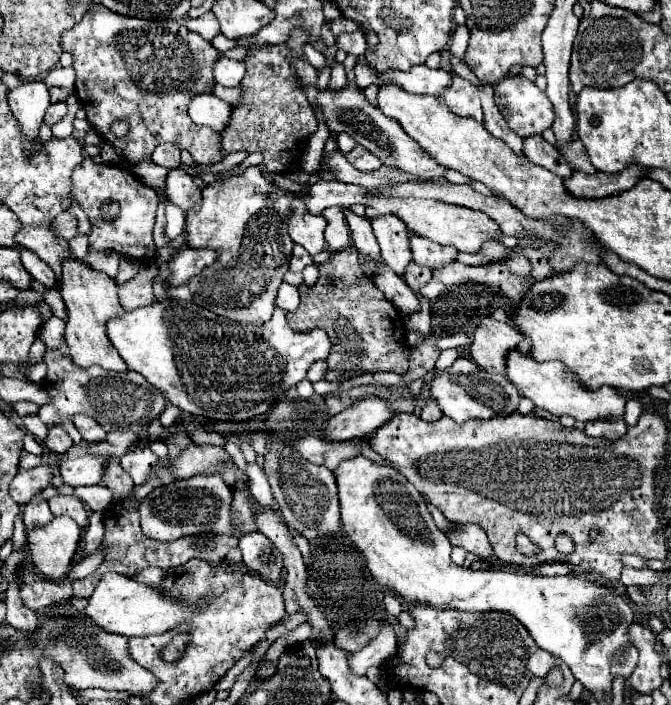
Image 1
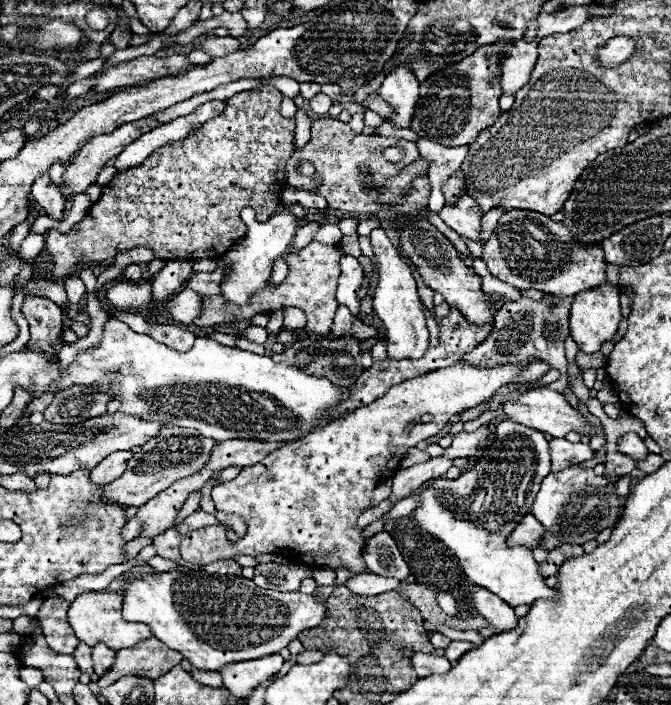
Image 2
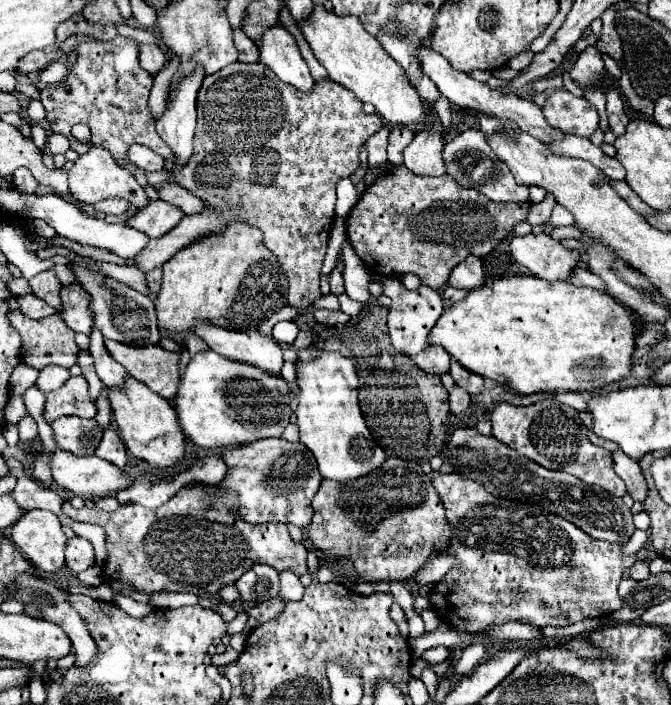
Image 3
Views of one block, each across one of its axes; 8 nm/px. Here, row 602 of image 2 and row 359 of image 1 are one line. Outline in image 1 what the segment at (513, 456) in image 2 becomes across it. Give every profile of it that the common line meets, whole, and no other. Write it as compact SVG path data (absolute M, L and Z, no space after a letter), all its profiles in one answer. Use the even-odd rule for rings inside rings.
M512 350L506 360L508 366L508 380L518 388L518 392L534 402L534 406L544 408L556 416L572 416L580 422L592 422L592 420L620 420L624 416L626 396L620 394L616 388L602 386L598 390L580 390L576 380L566 374L564 364L560 362L536 362L528 354L518 354L518 350Z

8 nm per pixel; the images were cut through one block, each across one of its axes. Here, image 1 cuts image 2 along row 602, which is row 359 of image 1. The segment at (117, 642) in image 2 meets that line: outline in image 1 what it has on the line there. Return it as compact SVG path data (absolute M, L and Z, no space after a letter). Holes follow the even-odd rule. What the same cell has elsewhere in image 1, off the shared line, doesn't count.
M70 258L62 264L62 284L60 294L64 298L64 304L68 308L68 324L66 324L66 344L70 348L70 358L78 368L90 368L90 366L102 366L104 370L114 372L128 372L126 362L120 358L112 342L106 334L106 324L112 318L120 318L124 314L116 290L118 284L114 278L110 278L104 272L88 268L84 262Z

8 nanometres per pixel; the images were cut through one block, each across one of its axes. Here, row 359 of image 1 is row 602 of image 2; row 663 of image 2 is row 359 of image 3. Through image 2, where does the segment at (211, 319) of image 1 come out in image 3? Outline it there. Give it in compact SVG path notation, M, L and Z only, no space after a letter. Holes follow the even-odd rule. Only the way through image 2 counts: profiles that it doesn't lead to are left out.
M204 350L190 358L170 404L186 438L200 448L220 448L282 436L290 418L290 396L292 390L282 376Z

